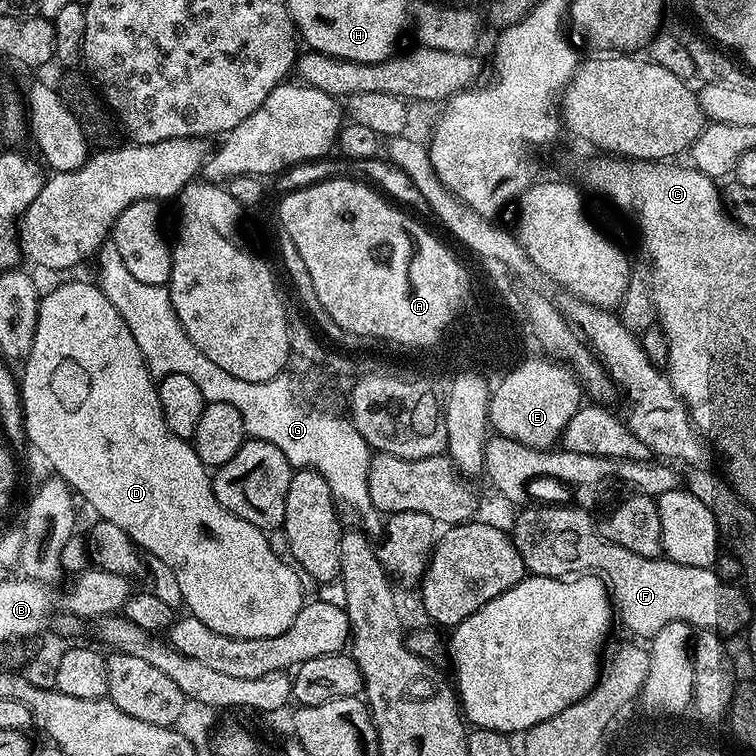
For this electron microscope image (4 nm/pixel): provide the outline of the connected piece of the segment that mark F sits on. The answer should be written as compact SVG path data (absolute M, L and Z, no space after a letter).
M524 506L519 509L516 521L510 527L512 542L522 558L525 569L533 576L567 577L569 574L595 574L607 585L610 601L615 615L636 636L651 638L664 624L683 622L694 630L705 632L736 632L749 623L748 608L750 601L743 587L735 588L732 584L720 580L712 568L683 568L678 562L667 558L642 558L626 546L618 546L604 539L603 535L592 525L592 520L580 508L532 508Z

